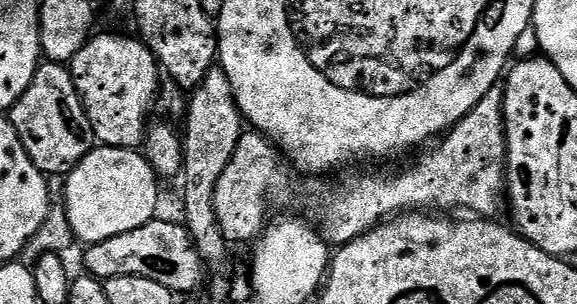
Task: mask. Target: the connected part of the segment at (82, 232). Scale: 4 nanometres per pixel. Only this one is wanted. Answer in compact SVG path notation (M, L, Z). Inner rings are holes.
M92 147L87 157L72 172L66 173L66 180L65 207L69 226L72 228L74 239L79 244L83 243L83 246L105 242L106 239L125 234L126 231L137 230L138 227L156 219L161 180L142 151L133 148Z

